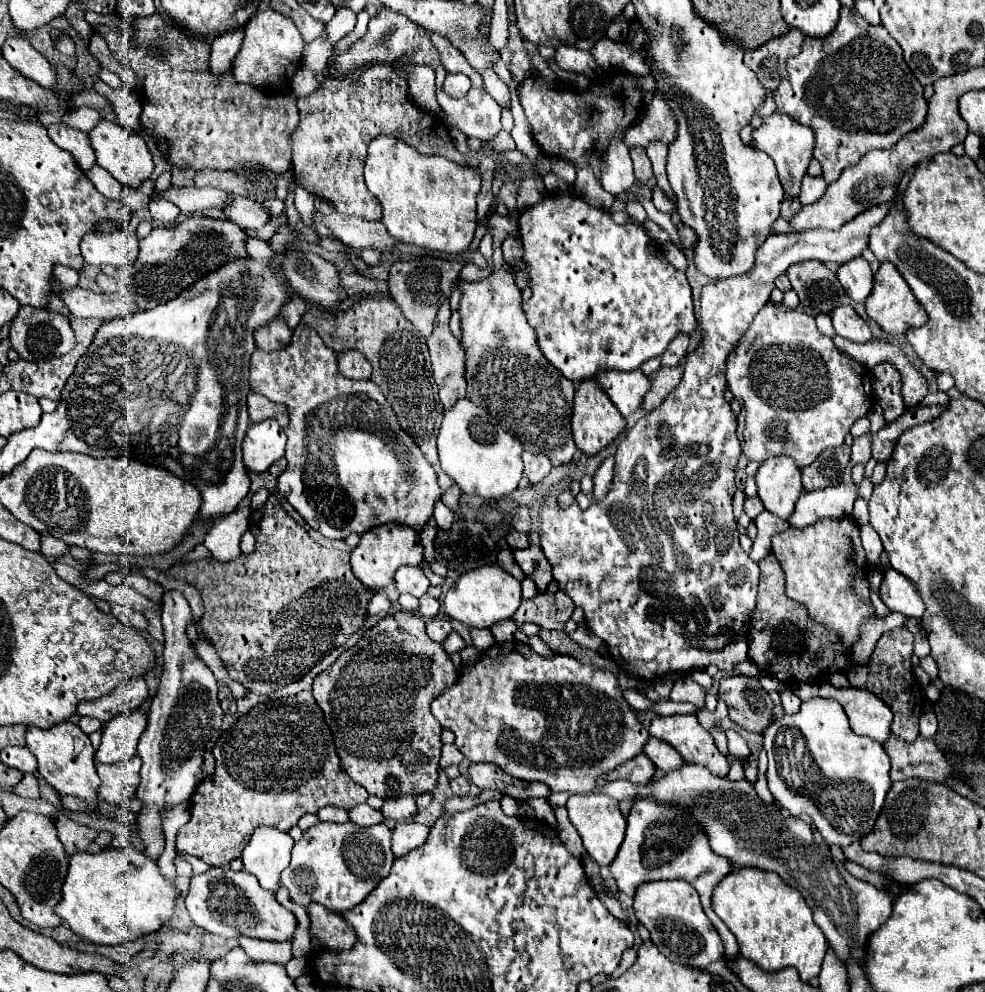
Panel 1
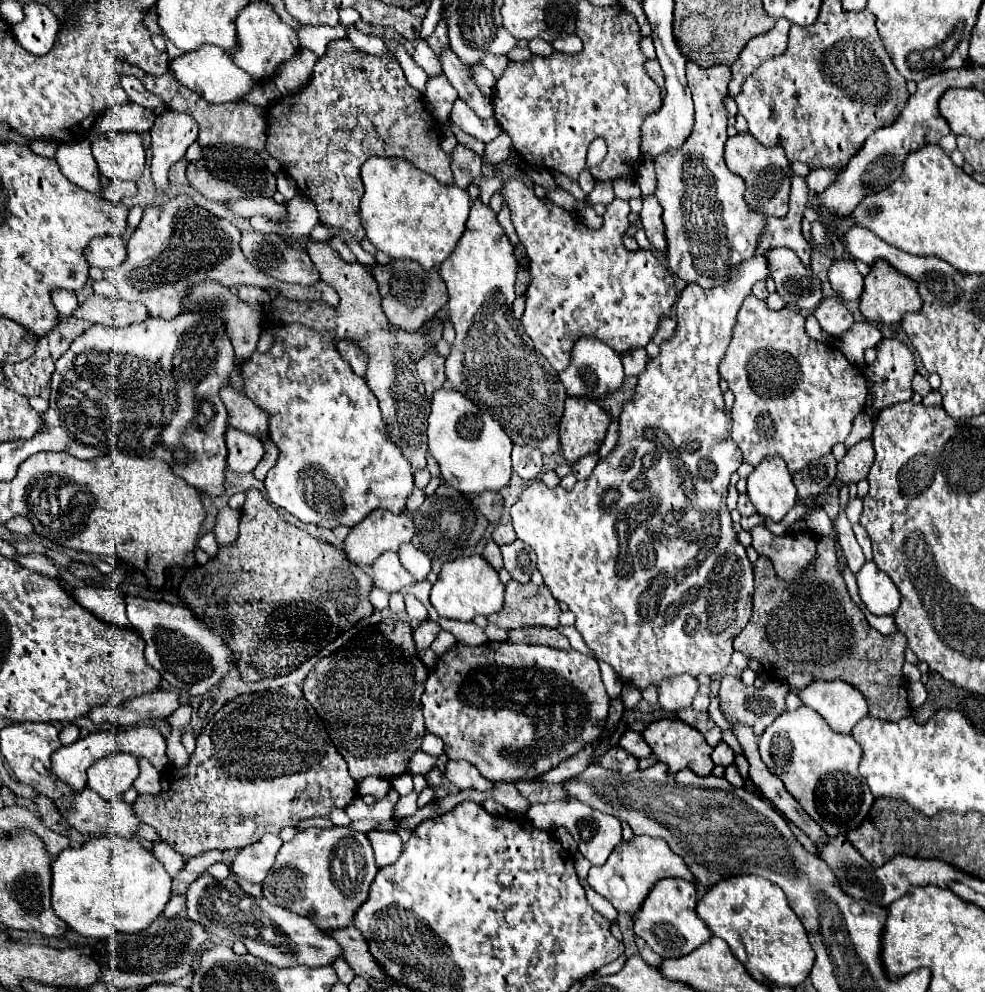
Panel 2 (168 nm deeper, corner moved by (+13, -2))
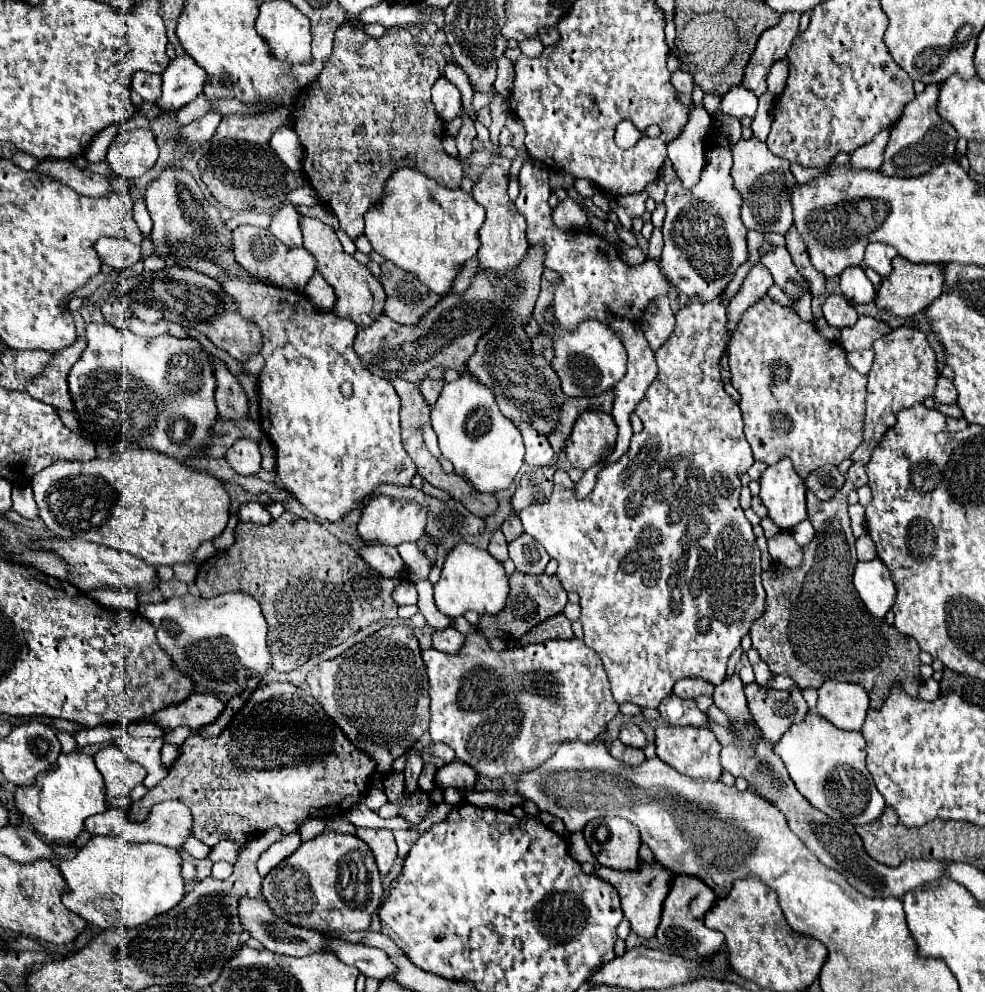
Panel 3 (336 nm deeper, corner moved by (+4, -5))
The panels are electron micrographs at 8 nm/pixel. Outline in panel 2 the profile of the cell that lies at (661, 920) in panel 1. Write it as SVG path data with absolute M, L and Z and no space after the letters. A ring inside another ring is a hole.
M676 877L658 881L640 905L640 909L632 915L634 933L640 935L662 957L678 959L692 953L700 945L708 943L708 939L712 937L706 923L696 915L696 901L698 891L694 883Z

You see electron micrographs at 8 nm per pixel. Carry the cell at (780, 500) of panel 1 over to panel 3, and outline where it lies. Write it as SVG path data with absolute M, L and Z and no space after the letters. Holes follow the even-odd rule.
M781 458L769 466L761 478L761 500L769 510L769 518L783 530L791 530L797 522L807 520L803 480L795 474L789 458Z

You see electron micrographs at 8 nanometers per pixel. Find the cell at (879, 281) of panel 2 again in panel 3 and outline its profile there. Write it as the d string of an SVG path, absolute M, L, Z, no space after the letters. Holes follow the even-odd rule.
M901 256L893 258L893 272L883 278L879 290L877 290L877 308L889 310L895 316L913 316L921 310L925 310L933 300L937 300L943 292L945 272L943 266L913 266L911 262L905 262Z

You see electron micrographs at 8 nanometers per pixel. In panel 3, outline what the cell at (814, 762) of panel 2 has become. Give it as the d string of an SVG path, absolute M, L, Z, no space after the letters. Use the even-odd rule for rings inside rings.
M809 712L805 722L791 726L775 744L797 790L821 812L853 824L869 824L883 814L885 800L865 768L865 738L859 732L837 730L817 712Z

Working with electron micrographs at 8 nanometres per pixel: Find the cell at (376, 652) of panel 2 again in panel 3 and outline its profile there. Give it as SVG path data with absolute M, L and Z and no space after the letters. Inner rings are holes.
M385 626L341 656L321 662L307 674L307 686L345 736L375 758L377 772L387 772L429 728L427 674L409 626Z

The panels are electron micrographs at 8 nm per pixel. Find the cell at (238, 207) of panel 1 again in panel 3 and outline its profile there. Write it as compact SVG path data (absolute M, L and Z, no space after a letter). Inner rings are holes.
M285 204L271 222L271 234L279 238L285 246L301 246L301 228L299 228L299 212L293 204Z

